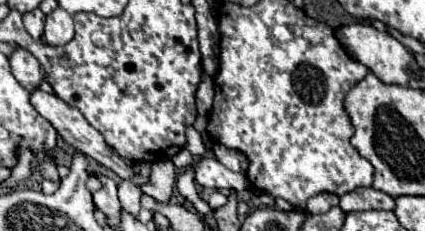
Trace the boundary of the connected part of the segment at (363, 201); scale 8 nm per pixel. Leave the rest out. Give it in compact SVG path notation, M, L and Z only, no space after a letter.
M358 187L340 197L340 209L350 211L368 211L368 209L394 209L394 199L372 187Z

